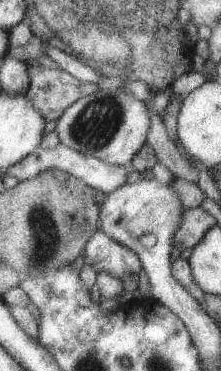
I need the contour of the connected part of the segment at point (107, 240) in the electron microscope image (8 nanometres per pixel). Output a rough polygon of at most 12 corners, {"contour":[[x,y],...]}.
{"contour":[[101,229],[87,241],[85,264],[121,280],[143,274],[139,257]]}

